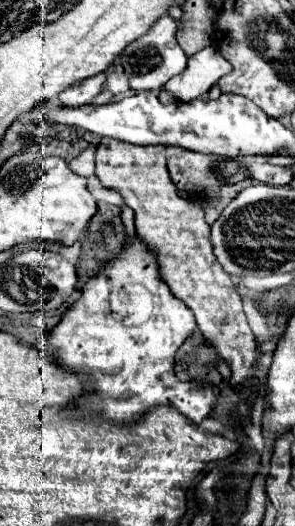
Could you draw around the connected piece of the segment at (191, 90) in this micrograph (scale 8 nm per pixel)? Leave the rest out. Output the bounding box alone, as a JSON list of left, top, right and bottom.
[163,46,231,102]

